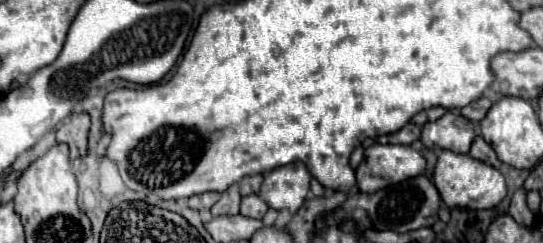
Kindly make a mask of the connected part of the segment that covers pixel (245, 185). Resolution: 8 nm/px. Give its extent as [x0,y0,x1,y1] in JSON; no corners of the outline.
[239,174,263,196]

